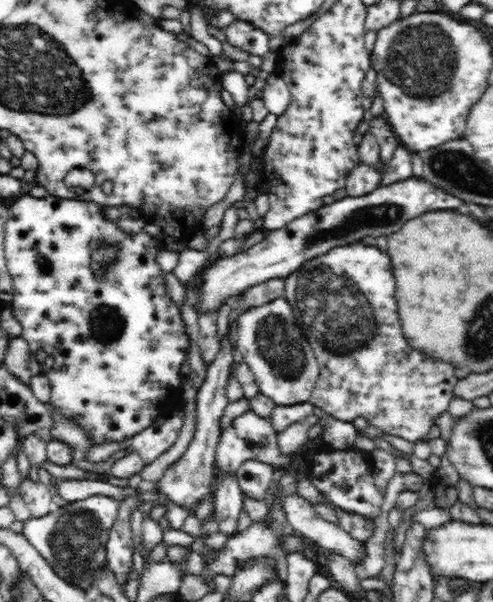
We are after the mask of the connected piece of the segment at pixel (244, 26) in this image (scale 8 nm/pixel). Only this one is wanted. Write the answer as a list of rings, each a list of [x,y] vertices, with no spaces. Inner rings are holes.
[[[234,21],[223,28],[228,43],[250,55],[264,56],[269,51],[269,35],[247,21]]]

